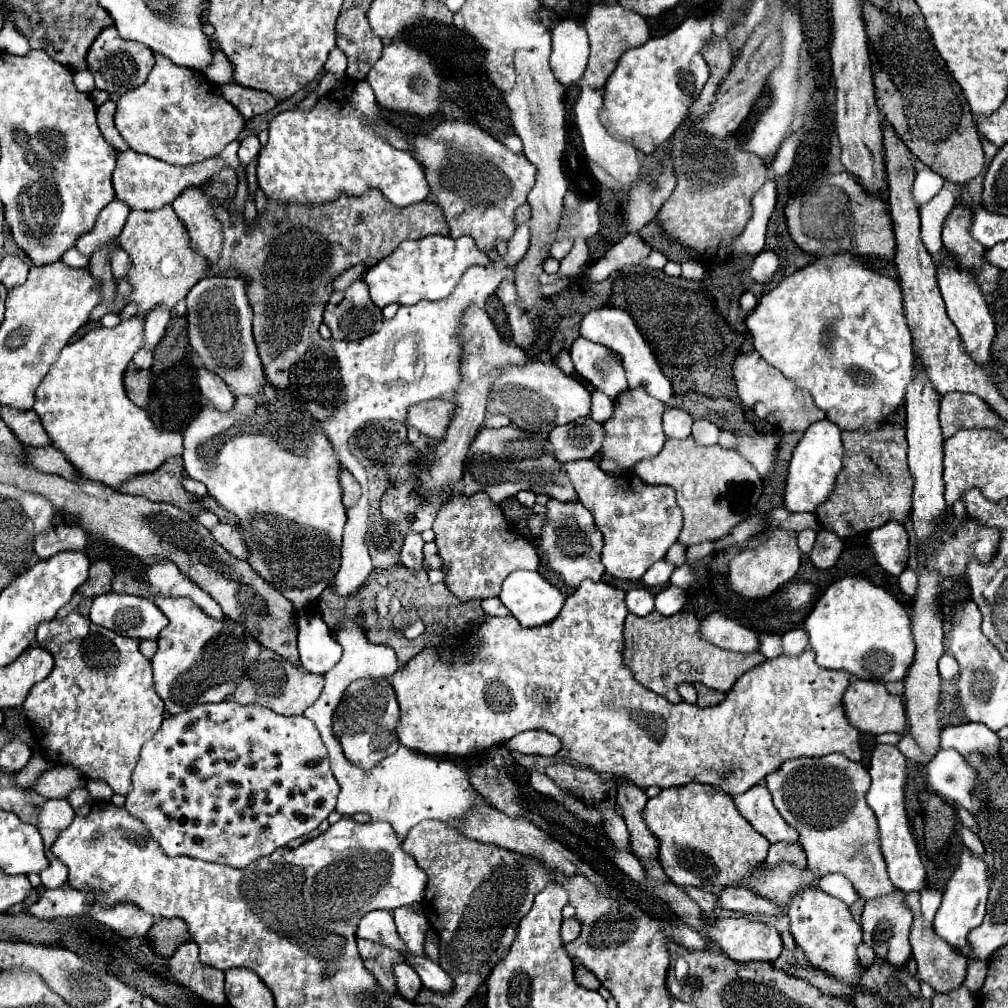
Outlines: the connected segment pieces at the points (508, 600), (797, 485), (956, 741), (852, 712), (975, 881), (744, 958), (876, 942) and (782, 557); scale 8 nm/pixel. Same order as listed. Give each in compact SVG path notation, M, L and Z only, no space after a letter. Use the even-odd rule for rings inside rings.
M516 570L504 580L500 600L524 628L536 628L550 624L560 614L560 608L564 604L564 594L556 586L552 586L540 572Z
M830 420L814 422L802 436L802 440L796 444L790 460L790 468L786 474L786 488L782 506L788 512L816 512L816 508L828 500L832 494L832 488L836 486L836 476L842 468L842 440L840 440L840 428Z
M960 724L946 726L940 736L940 748L956 748L962 756L980 754L980 756L1000 756L1000 740L998 736L986 728L984 724Z
M854 680L844 692L844 714L848 722L852 722L860 732L866 732L866 734L874 734L874 736L884 734L884 732L902 734L906 730L902 698L888 694L882 682Z
M966 850L960 856L960 864L954 870L952 878L946 884L944 890L944 898L942 904L934 916L934 930L940 938L944 938L950 946L954 948L964 948L966 946L966 936L970 930L974 930L982 918L984 918L984 910L986 910L986 900L988 900L988 876L986 876L986 862L972 858Z
M708 918L706 920L706 936L714 942L730 960L736 962L752 962L752 960L766 960L772 962L782 952L780 932L760 920L754 918Z
M892 892L892 896L880 896L880 900L868 900L862 912L862 930L864 944L868 944L878 958L888 960L890 964L902 966L910 958L908 932L912 926L912 910L904 904L904 892Z
M776 528L776 530L770 530L768 534L770 538L764 544L760 544L754 550L742 550L728 564L730 570L728 570L726 586L744 598L768 598L780 586L788 584L800 568L802 554L796 546L796 532Z

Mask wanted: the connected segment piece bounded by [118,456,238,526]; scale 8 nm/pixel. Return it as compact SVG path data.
M170 456L160 468L156 468L156 472L148 472L148 474L134 476L132 480L124 482L118 490L124 492L124 494L146 496L146 498L152 500L152 502L168 502L168 504L174 504L174 506L190 512L190 514L198 514L198 512L202 512L202 510L210 510L210 512L214 512L214 514L218 516L220 522L238 526L238 524L236 524L236 516L230 516L230 512L224 512L224 508L220 508L220 504L216 504L216 500L212 500L212 496L202 496L202 498L198 498L198 496L190 494L188 490L184 490L184 486L182 486L182 478L184 478L182 472L184 472L184 468L182 468L180 456Z

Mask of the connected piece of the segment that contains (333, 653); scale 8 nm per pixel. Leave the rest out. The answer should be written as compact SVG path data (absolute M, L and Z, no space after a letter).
M298 612L298 652L306 672L326 674L342 656L342 646L334 640L318 614Z

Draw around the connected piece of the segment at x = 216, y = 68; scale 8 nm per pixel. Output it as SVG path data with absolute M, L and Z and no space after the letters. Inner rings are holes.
M220 50L214 52L214 62L204 70L206 78L214 84L228 84L232 82L232 64L228 64L228 56L224 56Z

